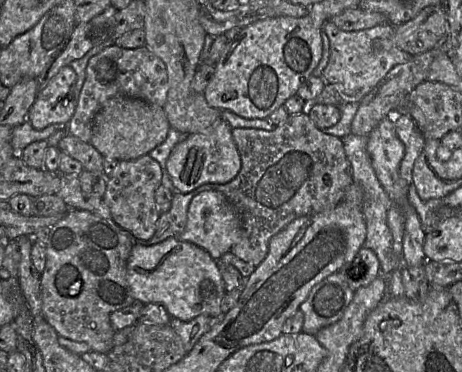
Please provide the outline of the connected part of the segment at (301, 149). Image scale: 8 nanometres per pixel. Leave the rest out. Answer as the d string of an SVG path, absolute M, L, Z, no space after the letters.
M306 112L289 115L272 131L233 128L232 136L241 156L239 174L228 183L204 184L189 193L176 191L170 210L160 214L155 234L148 240L138 239L118 225L104 199L84 192L77 176L57 172L61 186L56 195L63 199L69 209L91 212L116 225L134 244L151 246L168 238L178 238L184 232L188 208L194 196L209 190L220 191L235 207L241 221L242 237L230 251L241 260L258 267L267 256L270 239L289 223L301 216L329 211L342 202L353 182L352 168L342 140L324 133Z

